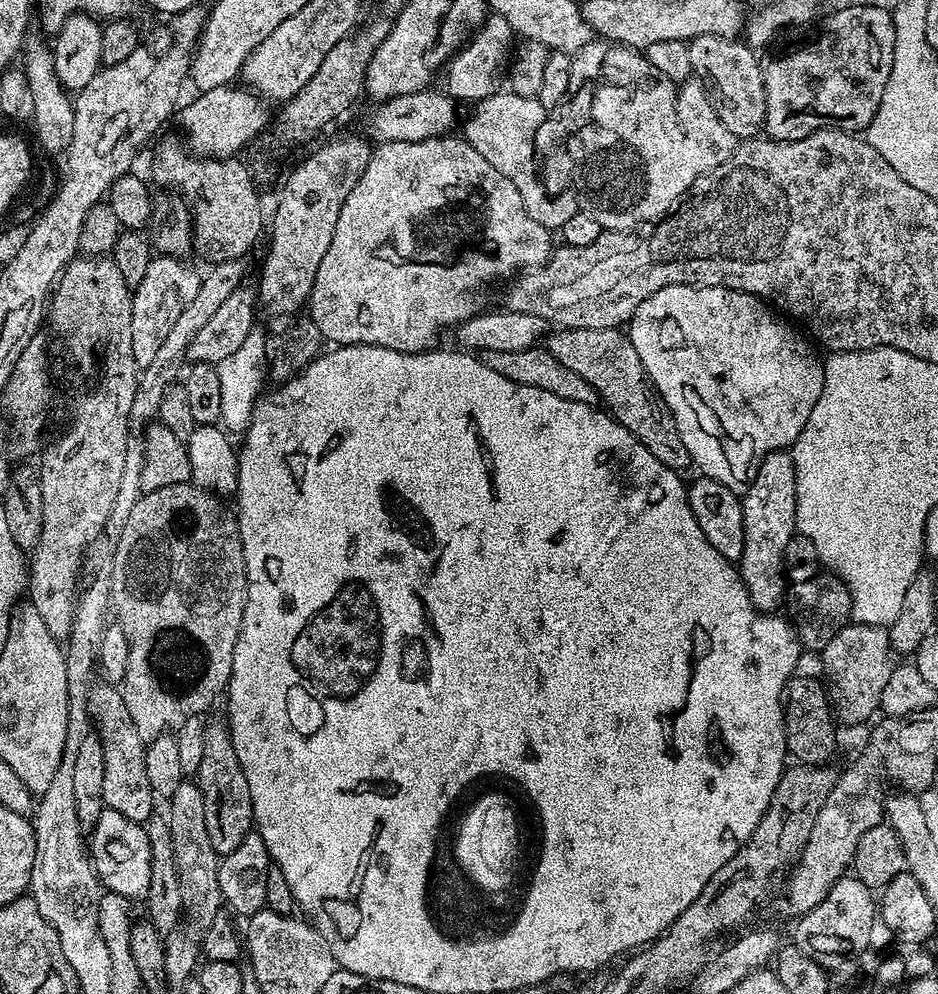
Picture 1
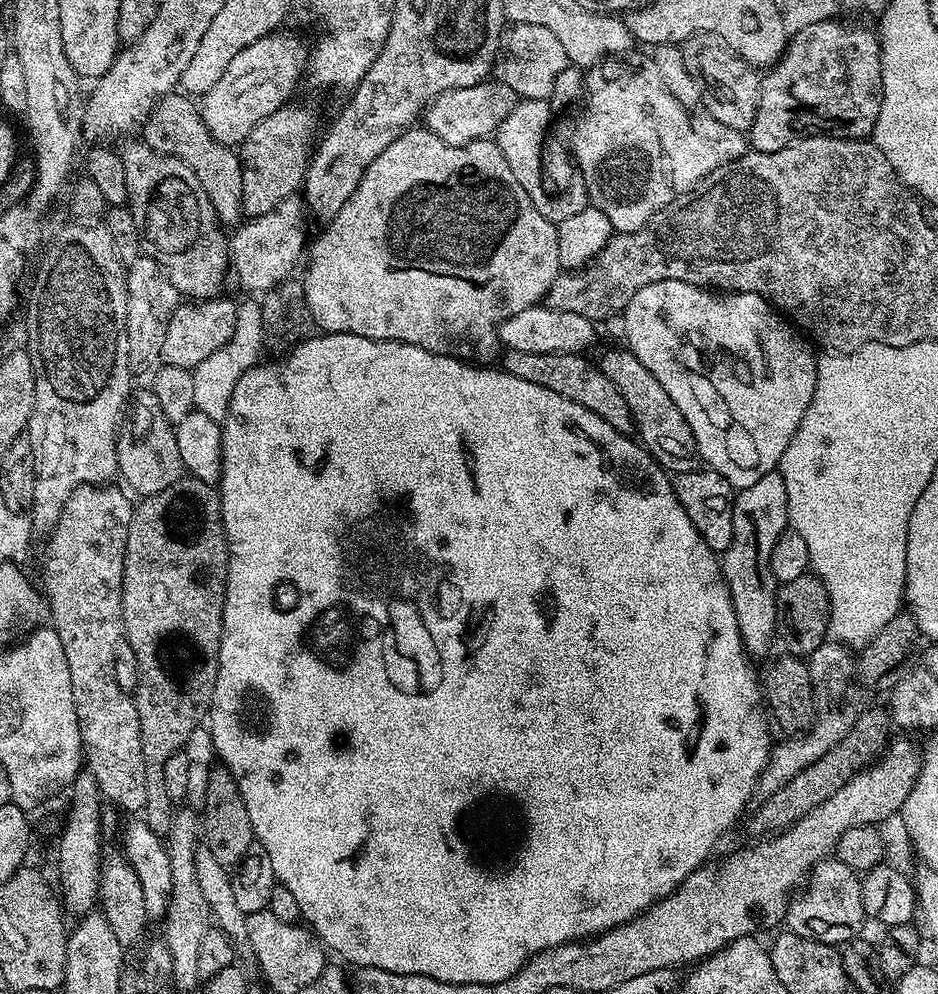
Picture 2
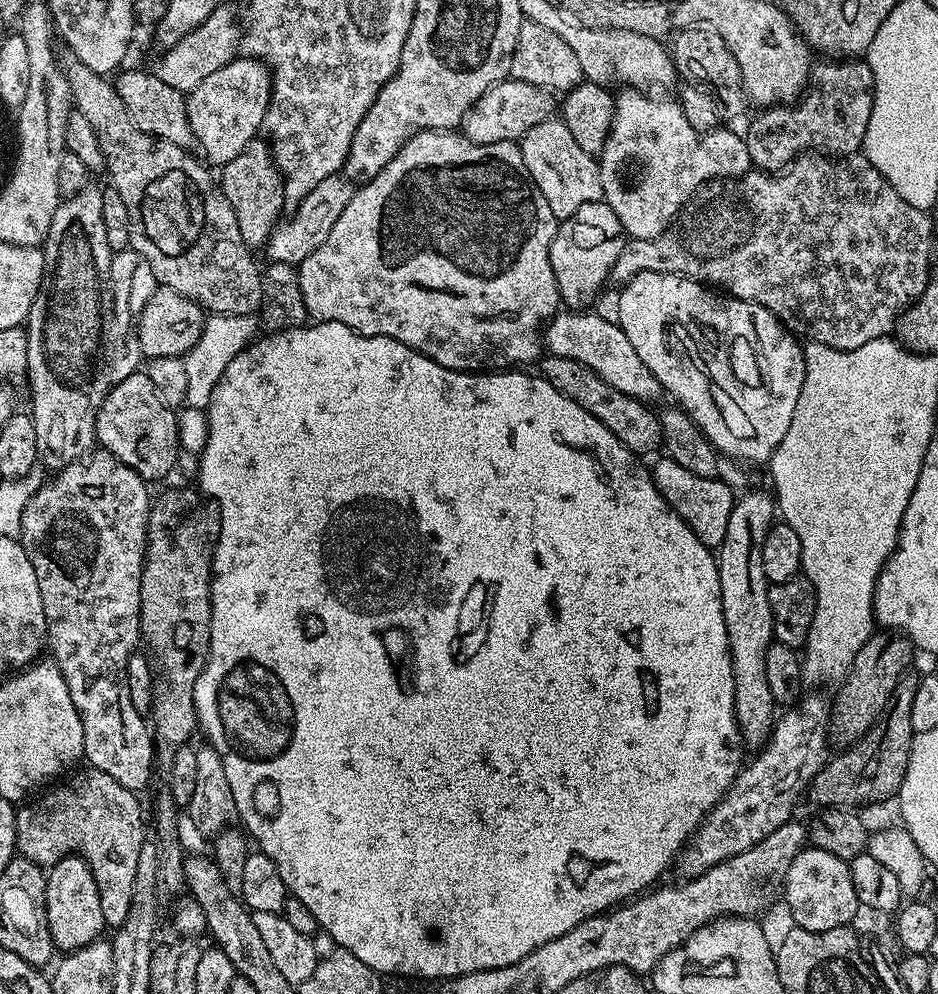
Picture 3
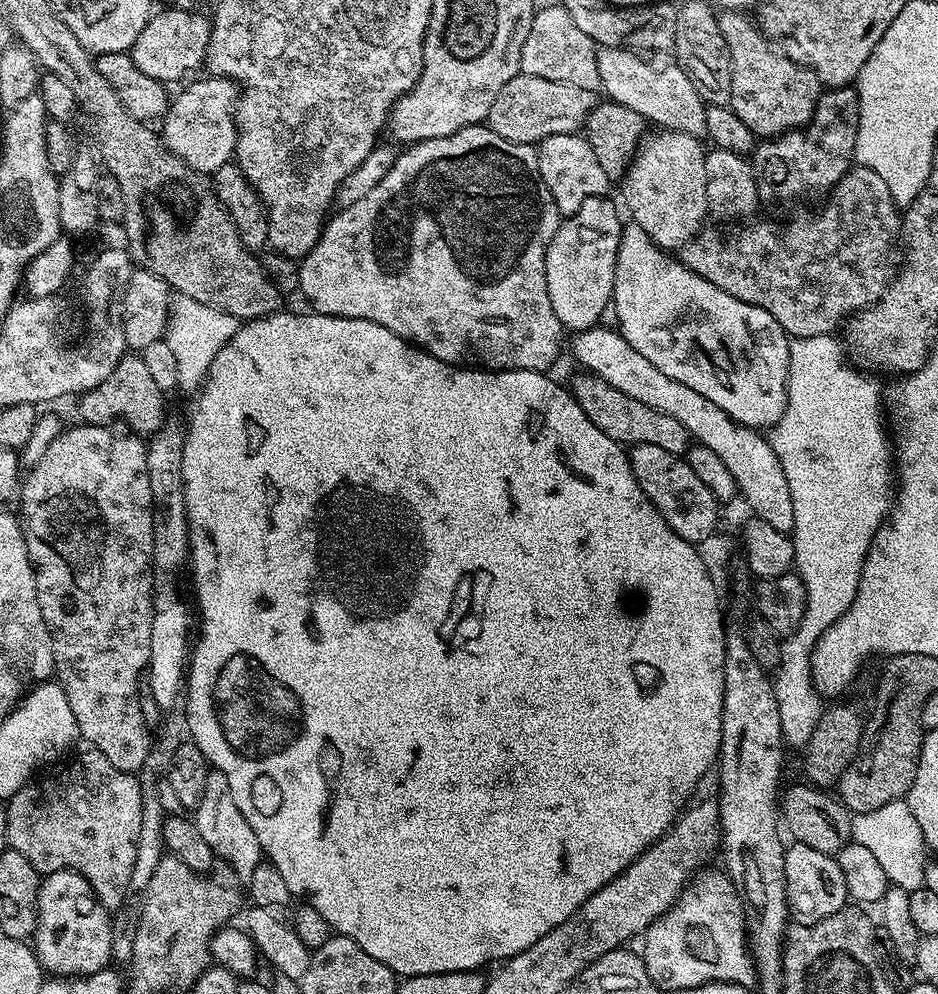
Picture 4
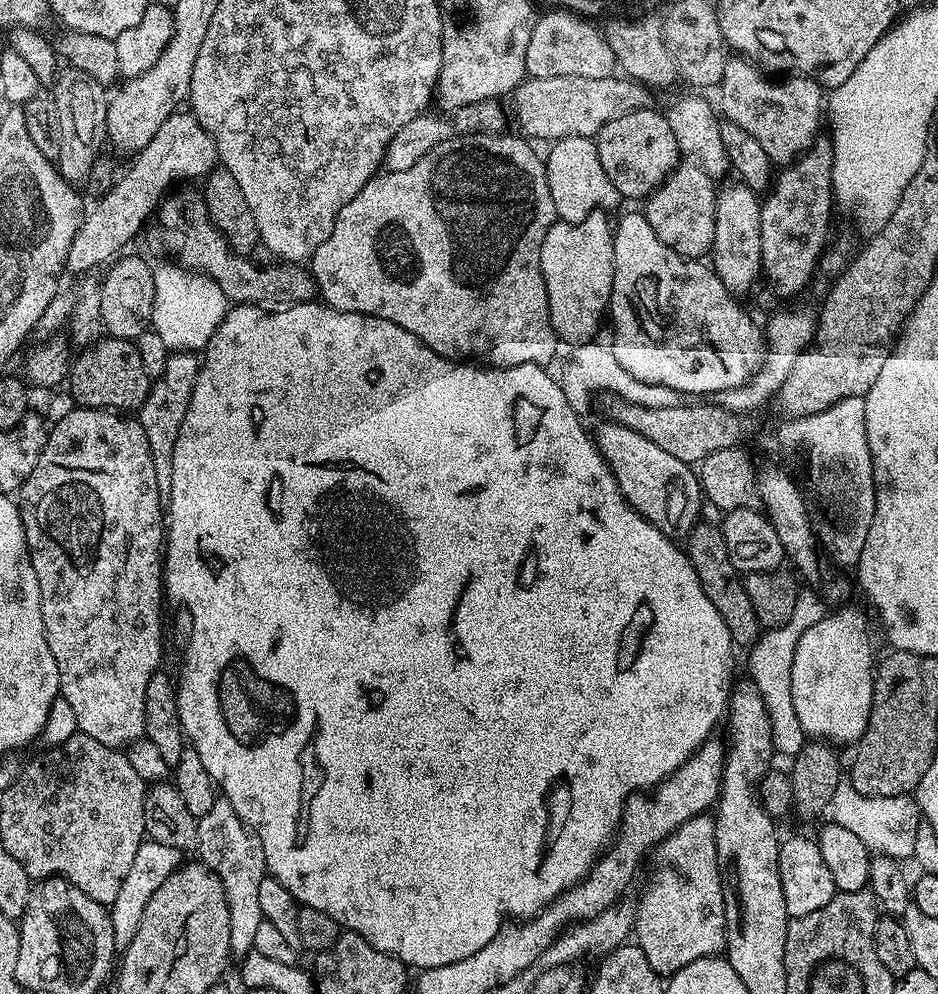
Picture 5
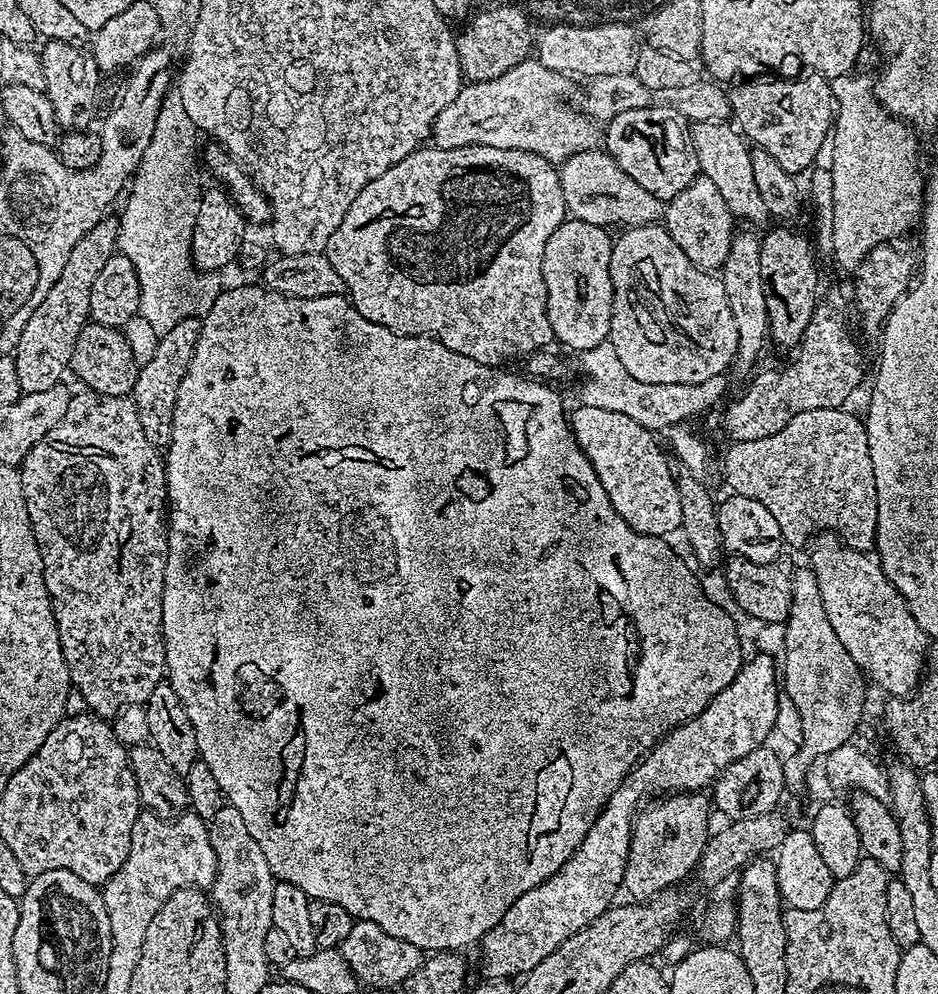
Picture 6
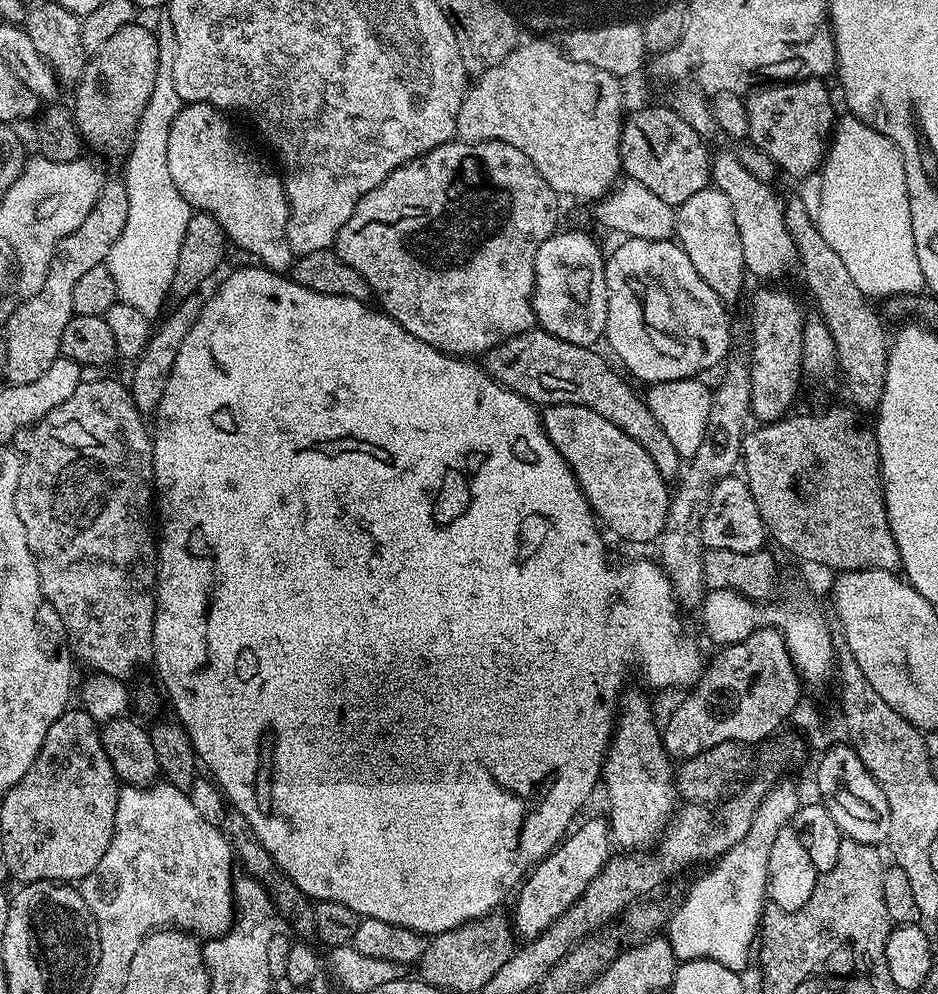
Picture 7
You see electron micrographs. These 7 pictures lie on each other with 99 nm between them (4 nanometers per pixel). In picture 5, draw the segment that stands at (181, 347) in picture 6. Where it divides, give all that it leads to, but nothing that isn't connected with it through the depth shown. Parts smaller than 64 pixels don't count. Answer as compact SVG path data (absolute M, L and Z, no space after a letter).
M173 351L162 374L151 381L148 397L138 409L138 423L146 434L146 442L150 446L150 458L154 462L154 474L158 478L158 490L164 498L170 494L174 442L178 442L178 430L182 430L182 422L190 406L190 394L194 394L194 382L200 373L200 361L201 357L195 351Z

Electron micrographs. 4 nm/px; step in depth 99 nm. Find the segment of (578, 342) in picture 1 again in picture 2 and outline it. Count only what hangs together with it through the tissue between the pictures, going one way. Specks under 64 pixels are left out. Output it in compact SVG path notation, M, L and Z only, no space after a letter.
M627 347L612 348L604 352L598 358L598 365L602 374L618 386L622 398L626 398L628 412L632 415L635 431L640 431L639 439L642 441L648 453L660 463L661 468L669 474L678 472L694 472L701 467L700 451L696 445L694 434L682 418L678 406L674 406L674 398L662 390L662 382L638 362L638 358Z

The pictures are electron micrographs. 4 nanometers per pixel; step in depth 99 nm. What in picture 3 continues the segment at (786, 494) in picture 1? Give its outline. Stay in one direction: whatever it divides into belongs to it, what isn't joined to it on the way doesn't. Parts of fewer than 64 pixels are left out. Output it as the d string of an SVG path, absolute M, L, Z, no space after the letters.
M748 492L737 499L730 510L730 522L726 522L726 538L718 549L718 574L722 586L722 614L726 618L726 638L730 646L730 662L734 674L734 714L740 727L740 737L749 749L763 749L772 725L778 716L776 699L770 694L770 681L766 679L766 650L774 643L772 635L772 615L770 614L770 598L768 597L768 579L766 570L762 570L762 542L766 542L766 534L778 516L778 505L771 495L764 492Z

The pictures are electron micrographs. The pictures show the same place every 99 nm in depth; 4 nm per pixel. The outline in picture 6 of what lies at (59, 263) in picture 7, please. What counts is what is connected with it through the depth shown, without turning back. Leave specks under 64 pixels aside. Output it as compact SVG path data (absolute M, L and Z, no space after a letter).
M109 214L98 222L85 236L70 250L70 256L66 258L66 264L62 266L62 272L58 274L58 280L54 286L50 286L50 294L42 298L38 310L30 314L30 322L22 330L22 334L16 343L14 359L18 368L18 382L21 393L37 392L38 390L50 390L61 383L60 375L66 372L70 362L70 354L74 350L74 342L78 334L89 323L90 317L90 286L94 284L94 278L98 276L98 270L106 266L106 262L117 251L120 239L120 221L115 215Z

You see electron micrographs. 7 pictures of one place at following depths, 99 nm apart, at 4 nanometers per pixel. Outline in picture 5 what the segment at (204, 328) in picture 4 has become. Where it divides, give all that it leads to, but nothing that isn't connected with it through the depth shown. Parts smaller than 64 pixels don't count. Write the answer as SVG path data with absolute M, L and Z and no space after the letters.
M175 262L153 267L154 306L152 323L155 331L169 350L203 350L208 347L214 330L227 314L230 301L211 278L199 272L189 272Z

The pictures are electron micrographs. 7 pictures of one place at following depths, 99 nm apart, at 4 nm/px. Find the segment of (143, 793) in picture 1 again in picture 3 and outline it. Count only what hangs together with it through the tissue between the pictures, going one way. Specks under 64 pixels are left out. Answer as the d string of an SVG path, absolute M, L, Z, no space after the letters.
M103 450L93 451L87 458L76 460L73 464L67 464L53 476L56 477L53 480L51 477L26 502L26 506L22 510L22 522L18 533L18 539L24 545L26 554L30 558L30 566L34 566L34 574L38 578L38 594L42 594L42 610L46 614L46 626L48 627L46 644L50 652L52 648L51 659L65 678L66 687L70 692L70 697L73 698L74 706L77 707L78 716L81 718L82 734L84 735L83 759L91 767L102 770L102 774L110 774L110 778L114 778L114 782L120 783L121 786L126 786L126 790L140 794L147 786L152 772L154 773L154 737L145 713L134 710L134 702L130 702L128 663L142 640L140 635L140 587L142 586L142 570L144 569L144 551L148 545L149 485L134 469L126 466L126 462L122 462Z

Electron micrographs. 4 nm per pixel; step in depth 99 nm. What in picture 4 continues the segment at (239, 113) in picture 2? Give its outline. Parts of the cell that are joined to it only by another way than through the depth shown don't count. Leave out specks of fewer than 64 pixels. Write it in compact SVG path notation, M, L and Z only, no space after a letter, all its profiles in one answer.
M205 75L205 80L185 83L180 93L171 97L168 112L162 117L164 145L195 172L215 174L236 154L236 102L238 85L225 76Z

